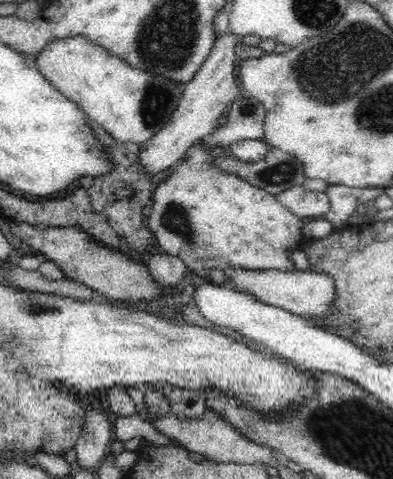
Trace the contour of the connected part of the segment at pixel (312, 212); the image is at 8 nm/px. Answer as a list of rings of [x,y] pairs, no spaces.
[[[296,185],[275,196],[278,202],[290,209],[298,218],[309,220],[321,218],[329,209],[327,193],[312,193],[302,185]]]

